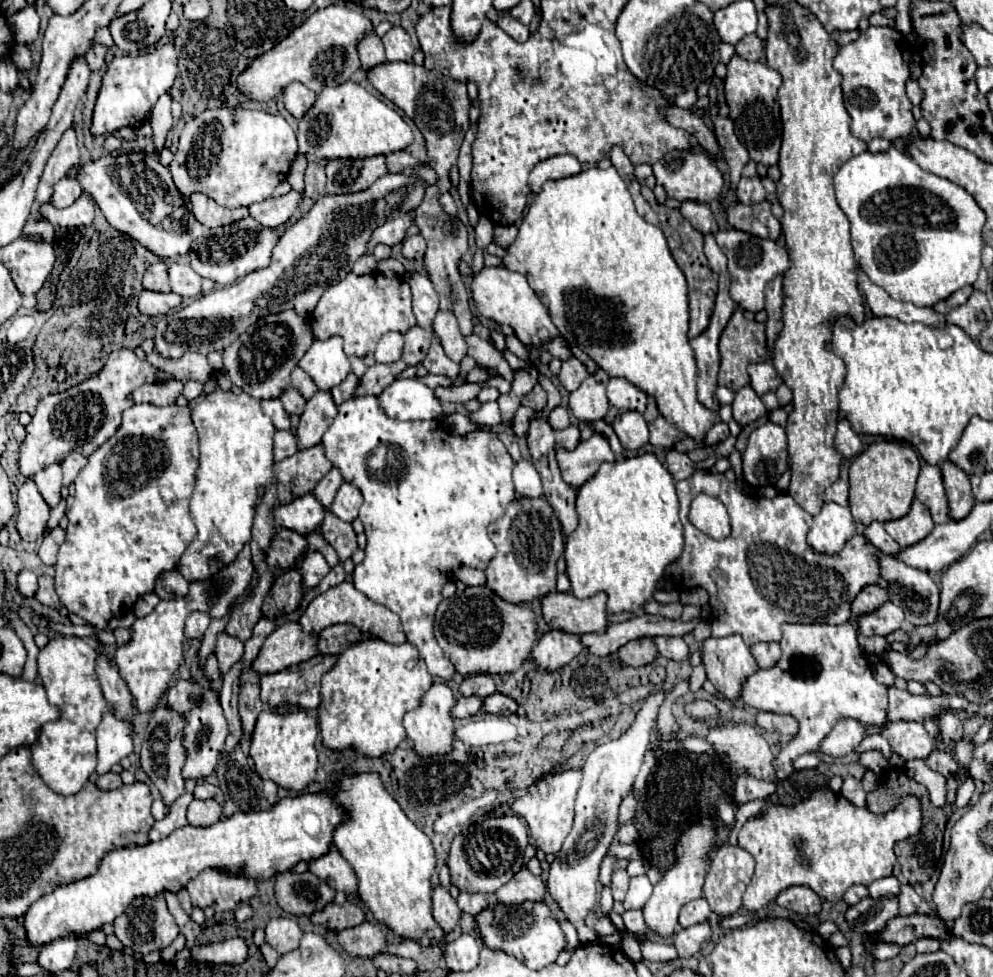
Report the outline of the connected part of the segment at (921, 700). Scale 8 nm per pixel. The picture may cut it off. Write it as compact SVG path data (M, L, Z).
M895 686L889 688L889 720L923 722L925 718L939 716L949 708L966 710L968 704L969 702L961 696L911 696L907 690L899 690Z

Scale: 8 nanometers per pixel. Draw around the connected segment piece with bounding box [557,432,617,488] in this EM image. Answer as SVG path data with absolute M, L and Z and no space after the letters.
M595 432L589 440L581 442L571 452L559 450L557 458L559 458L563 480L575 488L583 486L603 462L617 460L615 452L609 446L609 440L601 432Z

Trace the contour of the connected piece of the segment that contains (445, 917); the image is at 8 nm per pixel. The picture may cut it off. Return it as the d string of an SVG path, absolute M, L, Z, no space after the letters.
M441 886L433 890L433 918L443 928L445 934L453 934L459 926L461 910L457 908L457 902L449 896L449 892Z

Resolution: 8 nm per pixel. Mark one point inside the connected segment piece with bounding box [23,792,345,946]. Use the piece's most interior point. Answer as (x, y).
(260, 845)

